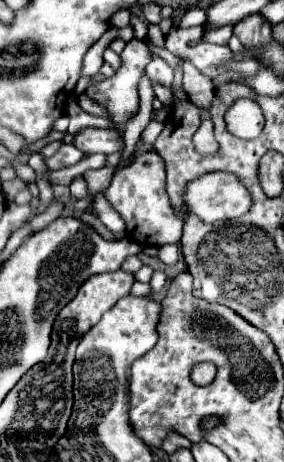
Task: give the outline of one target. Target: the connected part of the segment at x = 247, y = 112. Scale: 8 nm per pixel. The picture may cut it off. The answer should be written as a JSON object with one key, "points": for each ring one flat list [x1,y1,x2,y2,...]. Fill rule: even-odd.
{"points":[[241,98,235,101,225,115,229,133,242,139,257,138,264,129,264,115,256,101]]}

